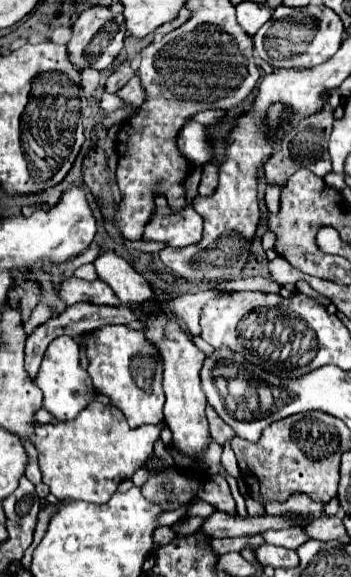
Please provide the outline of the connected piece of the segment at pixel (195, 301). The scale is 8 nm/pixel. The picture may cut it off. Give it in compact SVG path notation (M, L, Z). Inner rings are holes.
M209 289L209 291L201 291L195 295L181 295L175 301L169 303L169 309L187 325L187 331L191 335L199 335L199 313L201 307L215 297L225 295L225 291L217 291L217 289Z

